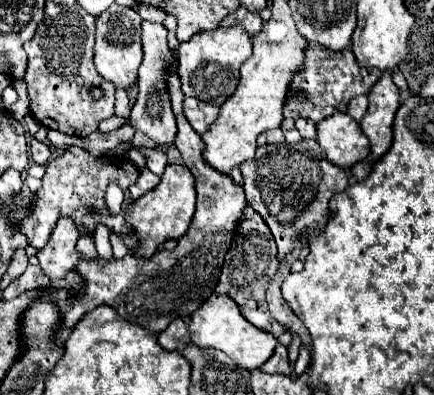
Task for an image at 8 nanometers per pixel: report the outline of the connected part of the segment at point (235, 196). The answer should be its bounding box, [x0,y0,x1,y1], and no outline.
[49,62,245,340]

